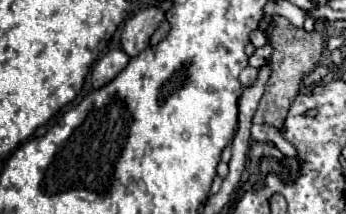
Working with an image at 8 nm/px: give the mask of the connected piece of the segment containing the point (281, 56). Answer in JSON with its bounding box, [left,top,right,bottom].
[253,16,323,128]

